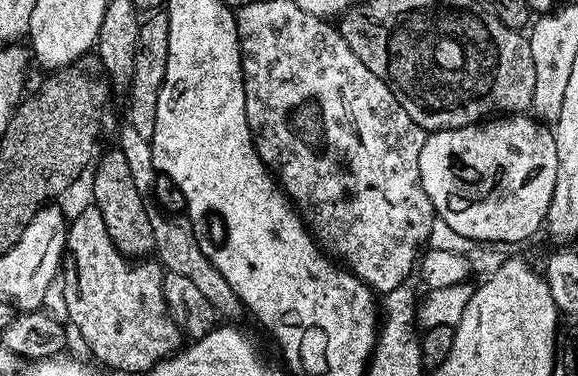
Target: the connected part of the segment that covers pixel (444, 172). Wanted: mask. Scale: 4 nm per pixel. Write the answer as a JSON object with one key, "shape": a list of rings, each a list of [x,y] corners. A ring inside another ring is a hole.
{"shape":[[[509,114],[504,118],[489,118],[484,122],[468,124],[462,128],[452,128],[442,132],[430,132],[423,142],[423,150],[419,150],[419,178],[427,198],[431,198],[436,219],[447,222],[455,234],[463,234],[463,238],[474,242],[486,240],[489,244],[517,244],[520,240],[529,240],[537,231],[542,231],[545,215],[551,206],[551,194],[555,190],[555,170],[557,169],[557,155],[552,131],[544,123],[530,118],[525,114]]]}

